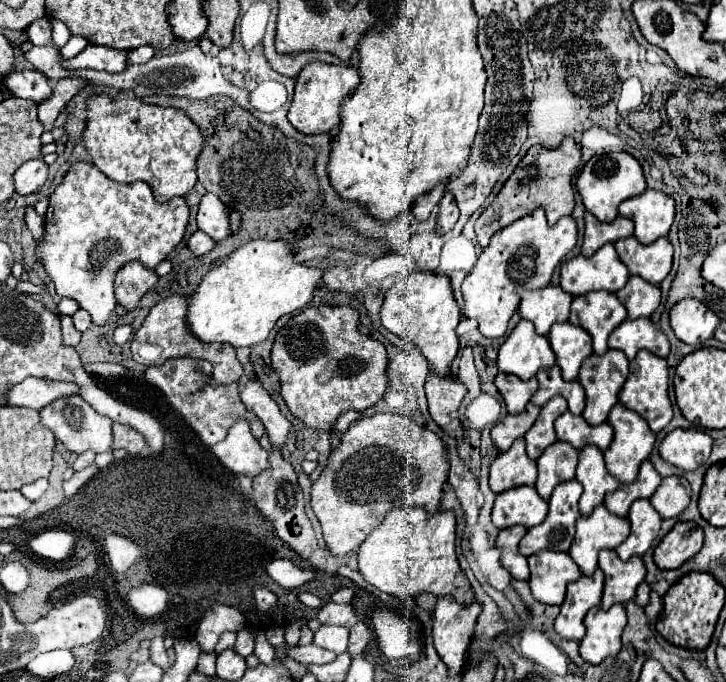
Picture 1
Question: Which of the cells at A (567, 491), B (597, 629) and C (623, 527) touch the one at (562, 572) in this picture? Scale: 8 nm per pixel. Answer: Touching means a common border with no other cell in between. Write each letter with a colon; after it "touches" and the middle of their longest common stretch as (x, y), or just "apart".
A: touches (547, 548)
B: apart
C: touches (575, 562)

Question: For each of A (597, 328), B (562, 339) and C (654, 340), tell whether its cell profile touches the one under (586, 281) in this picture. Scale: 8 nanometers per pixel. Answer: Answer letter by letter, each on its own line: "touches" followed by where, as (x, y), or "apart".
A: touches (595, 291)
B: apart
C: apart

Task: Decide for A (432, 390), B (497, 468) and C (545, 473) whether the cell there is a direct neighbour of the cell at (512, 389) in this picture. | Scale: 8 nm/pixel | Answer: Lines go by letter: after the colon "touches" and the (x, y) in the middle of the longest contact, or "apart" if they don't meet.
A: apart
B: apart
C: apart

